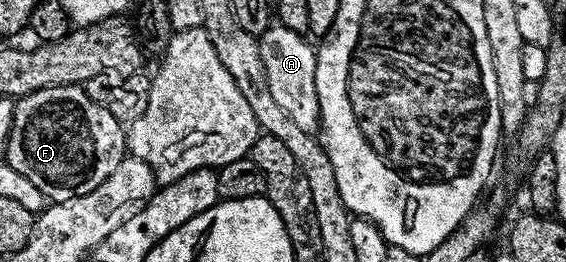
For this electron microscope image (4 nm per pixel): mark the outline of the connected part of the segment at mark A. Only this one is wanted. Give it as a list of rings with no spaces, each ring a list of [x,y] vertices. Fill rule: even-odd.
[[[281,24],[269,26],[265,34],[259,35],[258,41],[262,64],[266,68],[266,80],[270,84],[274,101],[293,118],[294,124],[298,124],[302,132],[315,135],[320,129],[320,105],[316,87],[317,47],[305,35]]]

